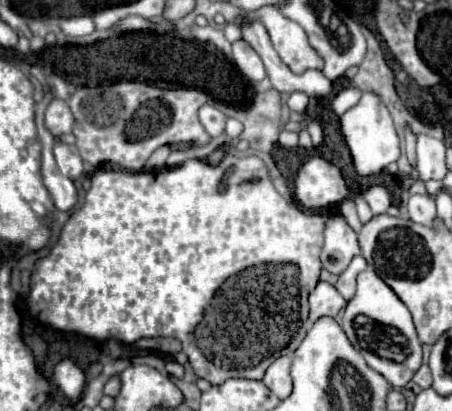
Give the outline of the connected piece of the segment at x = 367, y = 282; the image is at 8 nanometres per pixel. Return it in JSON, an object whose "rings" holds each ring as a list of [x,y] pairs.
{"rings":[[[364,270],[358,276],[356,296],[344,308],[342,330],[350,344],[364,356],[366,364],[380,372],[394,388],[406,386],[422,364],[422,342],[418,346],[418,334],[410,310],[372,270]]]}

